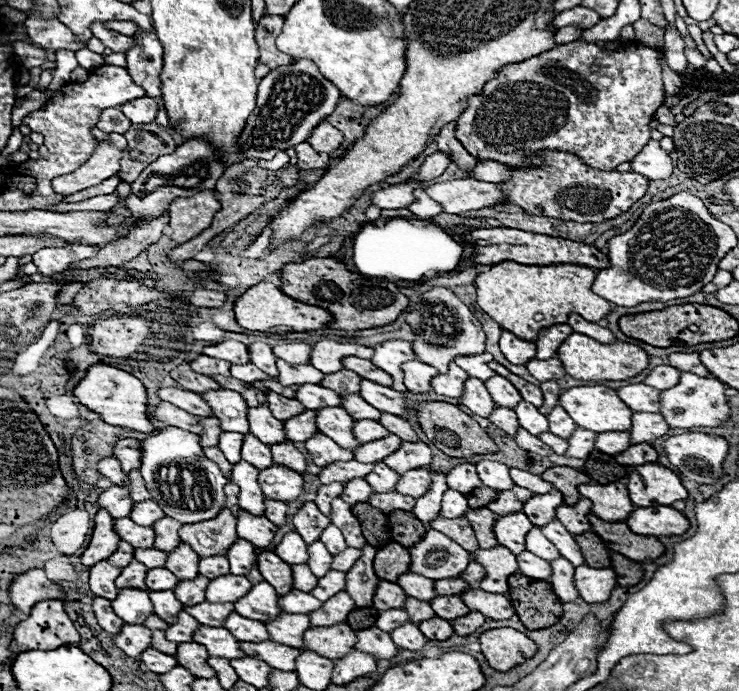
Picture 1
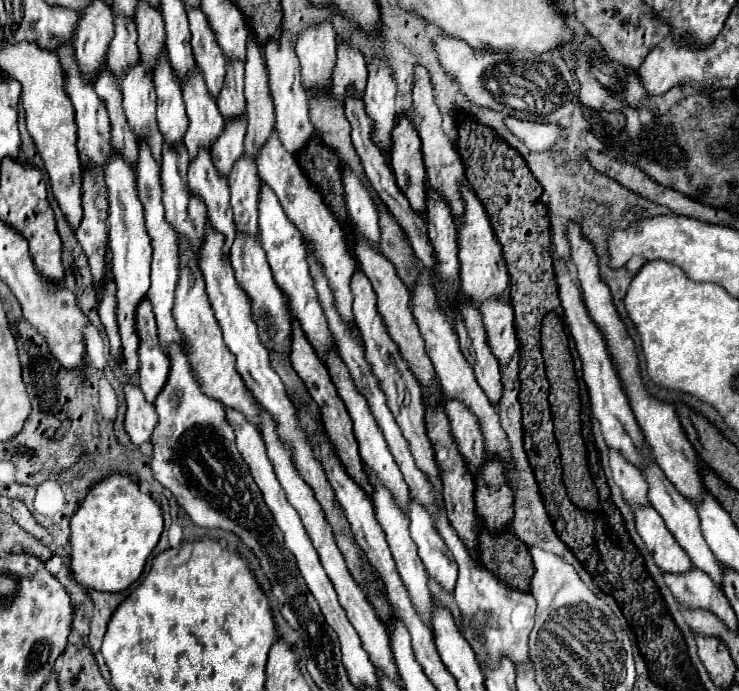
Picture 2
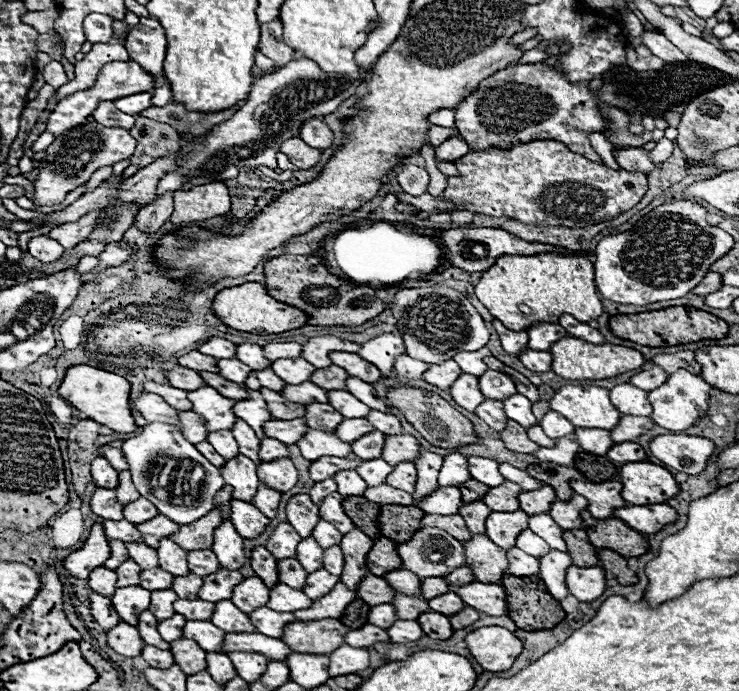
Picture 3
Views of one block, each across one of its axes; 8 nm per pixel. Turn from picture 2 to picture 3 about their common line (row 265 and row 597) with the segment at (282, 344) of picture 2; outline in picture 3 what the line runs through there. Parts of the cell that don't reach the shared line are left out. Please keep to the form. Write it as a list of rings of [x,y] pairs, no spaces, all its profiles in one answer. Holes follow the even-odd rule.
[[[250,576],[250,578],[244,578],[240,584],[234,586],[232,602],[240,610],[250,614],[252,610],[264,606],[268,602],[268,596],[270,596],[270,588],[258,576]]]

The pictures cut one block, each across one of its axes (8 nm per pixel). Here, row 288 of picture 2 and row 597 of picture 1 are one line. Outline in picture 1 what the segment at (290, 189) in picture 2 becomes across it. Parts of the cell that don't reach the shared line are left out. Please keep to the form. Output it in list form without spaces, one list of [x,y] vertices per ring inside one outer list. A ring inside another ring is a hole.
[[[342,590],[340,594],[334,594],[330,600],[326,600],[320,610],[310,612],[308,616],[312,626],[334,626],[346,622],[346,616],[352,608],[356,608],[354,600],[348,596],[348,592]]]

